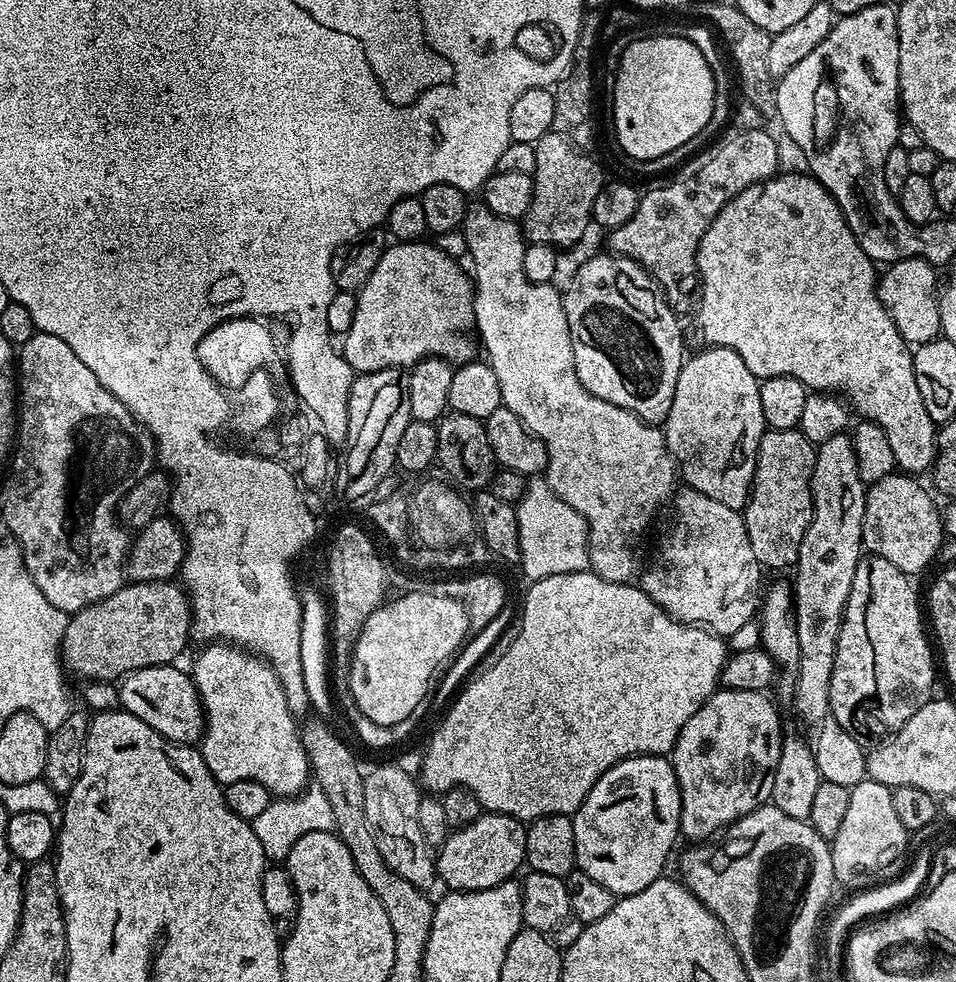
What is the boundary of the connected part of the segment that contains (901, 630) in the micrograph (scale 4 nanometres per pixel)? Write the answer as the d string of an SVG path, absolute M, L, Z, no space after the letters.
M872 554L867 560L871 589L870 606L866 606L866 634L870 634L871 648L874 649L874 687L869 697L857 703L850 718L852 732L868 732L870 742L879 742L893 736L906 721L914 718L918 710L922 710L925 702L933 699L932 683L936 676L938 680L938 668L922 615L922 600L912 589L913 581L898 570L898 566L886 562L886 558Z

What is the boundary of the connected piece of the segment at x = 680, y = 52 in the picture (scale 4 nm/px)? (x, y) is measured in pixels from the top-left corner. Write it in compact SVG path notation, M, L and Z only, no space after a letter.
M652 35L626 46L610 91L616 140L626 155L643 162L669 154L703 130L714 110L715 78L694 42Z

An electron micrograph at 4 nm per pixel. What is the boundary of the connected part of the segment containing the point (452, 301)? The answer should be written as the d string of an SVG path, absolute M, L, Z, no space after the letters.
M396 242L391 246L385 247L382 258L378 262L378 266L374 266L374 270L370 274L370 278L360 289L356 298L356 309L354 310L354 322L350 322L350 330L343 333L344 348L342 344L342 355L353 373L373 372L374 370L386 370L387 368L398 368L401 370L411 369L413 364L420 360L427 360L430 356L439 356L441 360L447 360L453 366L467 364L473 359L478 352L478 344L475 339L472 340L464 331L473 327L472 318L472 302L474 299L474 284L470 279L469 273L459 268L446 253L440 248L435 248L432 244L424 244L425 242Z

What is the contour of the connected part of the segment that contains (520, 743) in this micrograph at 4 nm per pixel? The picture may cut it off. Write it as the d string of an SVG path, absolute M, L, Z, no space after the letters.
M585 570L570 574L554 574L550 578L531 581L524 596L524 613L520 616L520 629L508 644L508 649L485 670L481 676L473 675L459 689L458 695L447 705L444 721L432 732L424 761L420 764L418 780L429 793L443 794L451 788L468 788L478 798L481 809L501 812L521 822L531 822L543 816L572 816L590 794L594 782L618 762L632 756L662 756L671 753L678 734L708 697L717 691L720 672L726 659L726 644L721 637L703 626L686 624L661 610L635 583L610 582L597 572Z

